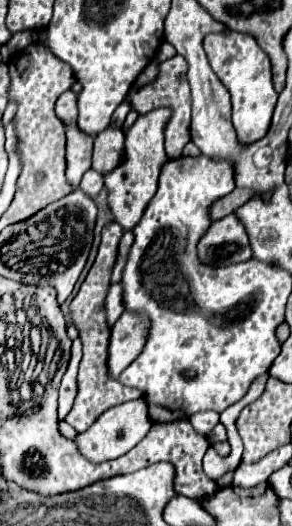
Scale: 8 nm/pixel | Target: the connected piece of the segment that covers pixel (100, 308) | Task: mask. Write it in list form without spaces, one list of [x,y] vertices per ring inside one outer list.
[[[108,222],[102,228],[102,240],[100,240],[98,256],[96,256],[86,280],[82,282],[80,292],[70,302],[70,322],[78,328],[84,356],[82,356],[82,362],[80,362],[80,368],[78,368],[78,394],[76,394],[74,404],[72,404],[72,410],[68,412],[68,416],[64,420],[70,426],[74,426],[78,432],[84,432],[110,406],[116,406],[116,404],[140,398],[140,392],[136,388],[122,386],[118,380],[112,380],[108,376],[108,372],[106,372],[110,326],[106,324],[104,296],[108,292],[110,272],[112,272],[112,266],[114,266],[114,260],[116,260],[116,248],[118,248],[120,236],[122,236],[122,226],[118,222]]]

